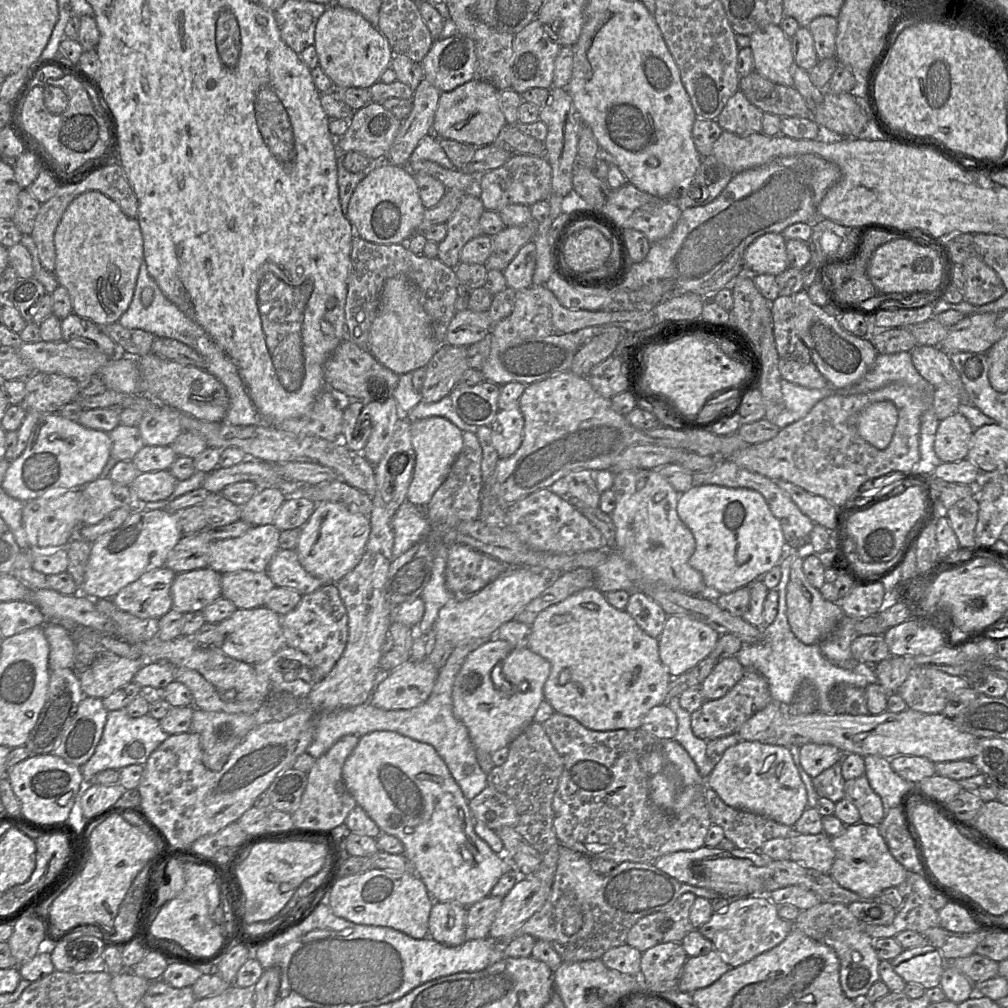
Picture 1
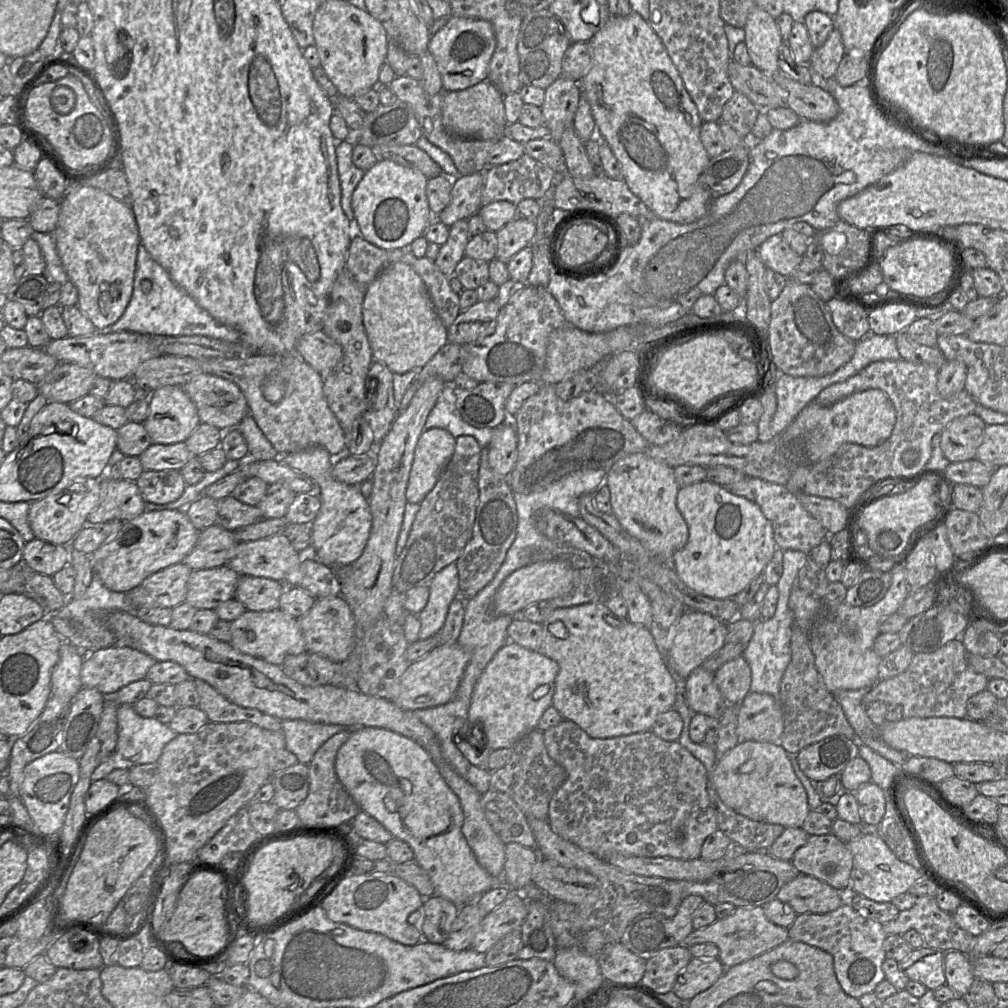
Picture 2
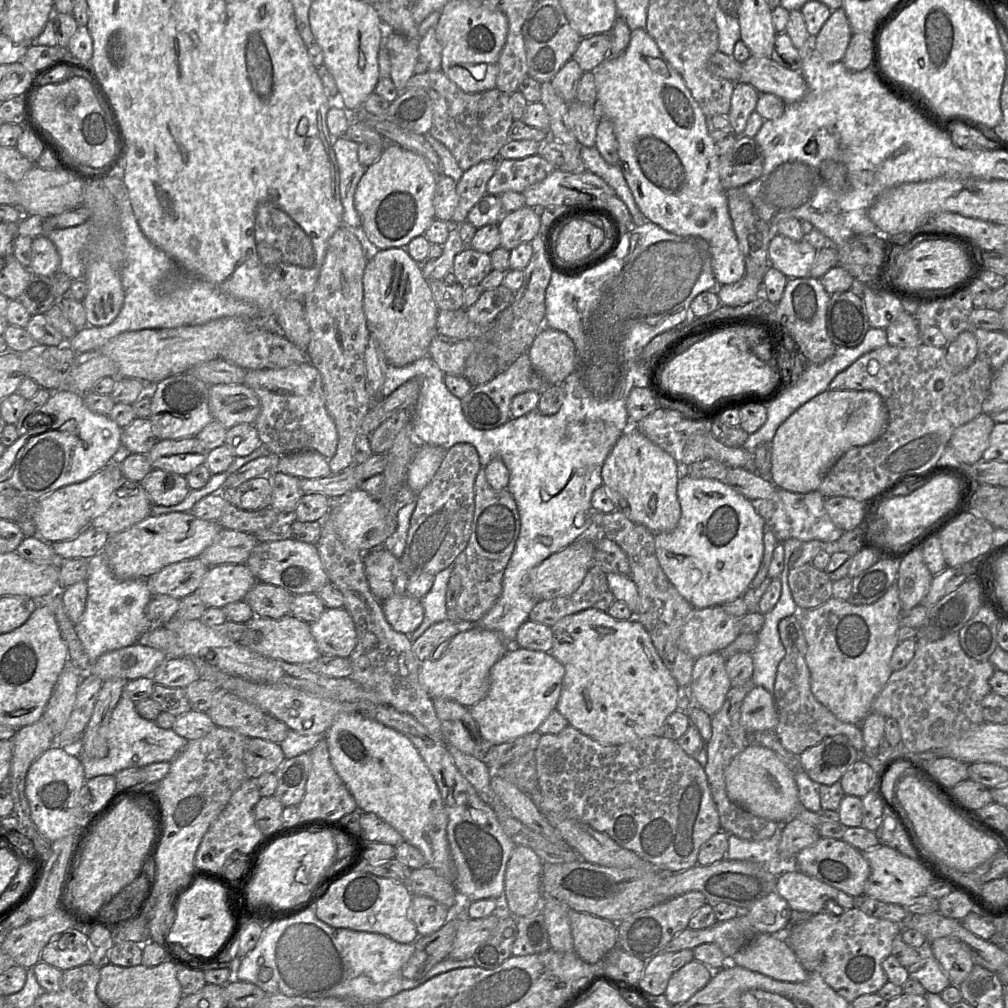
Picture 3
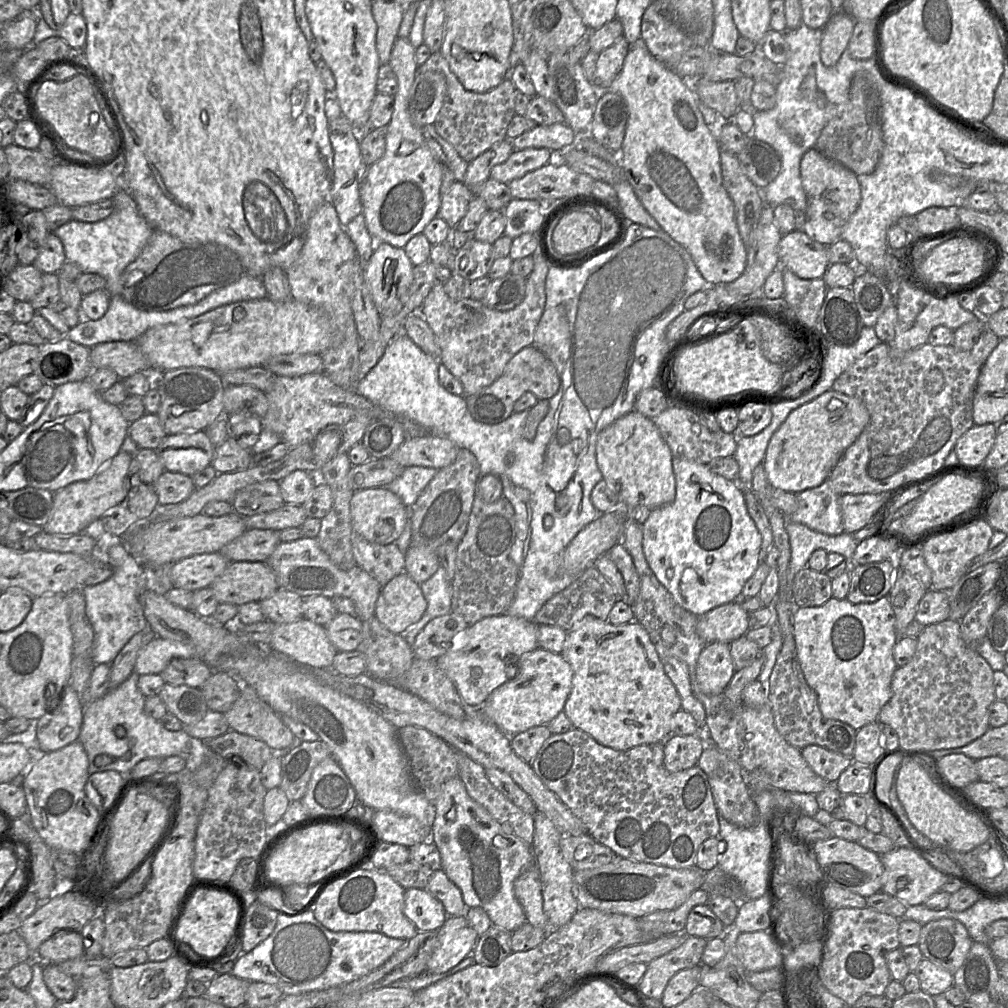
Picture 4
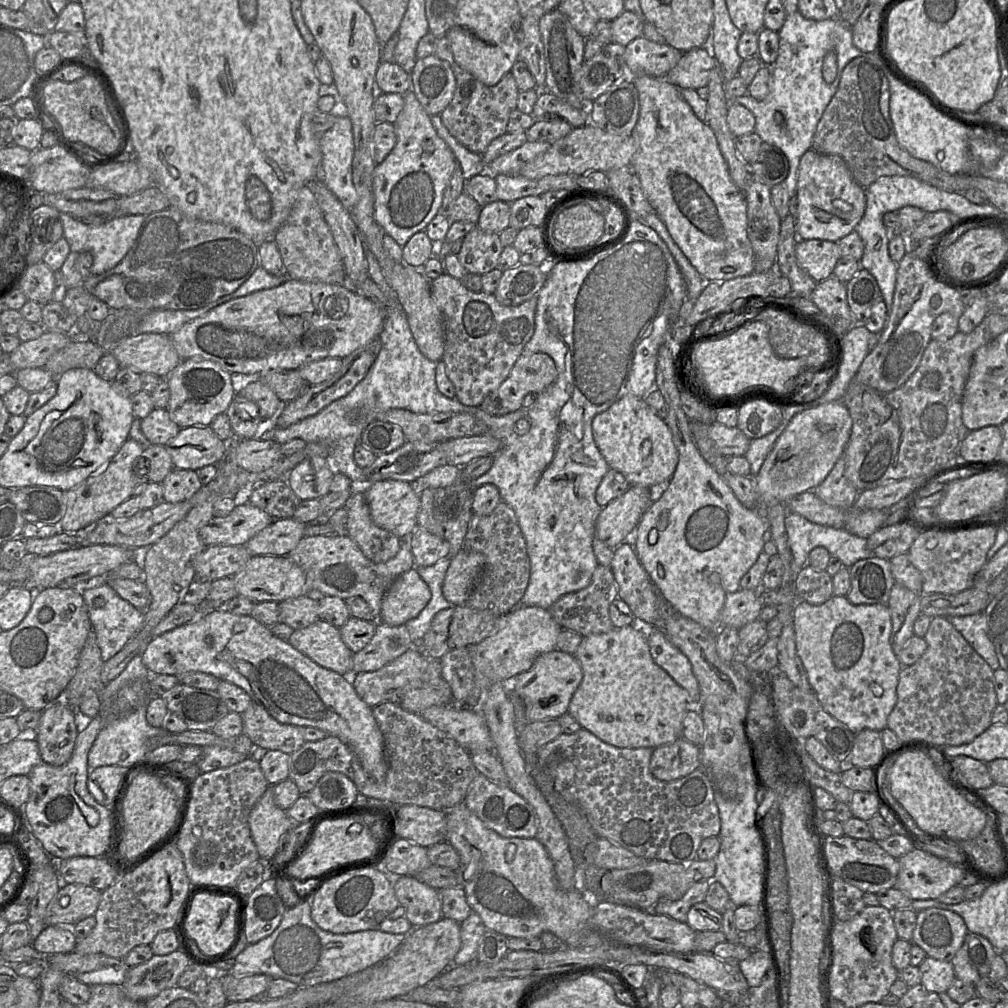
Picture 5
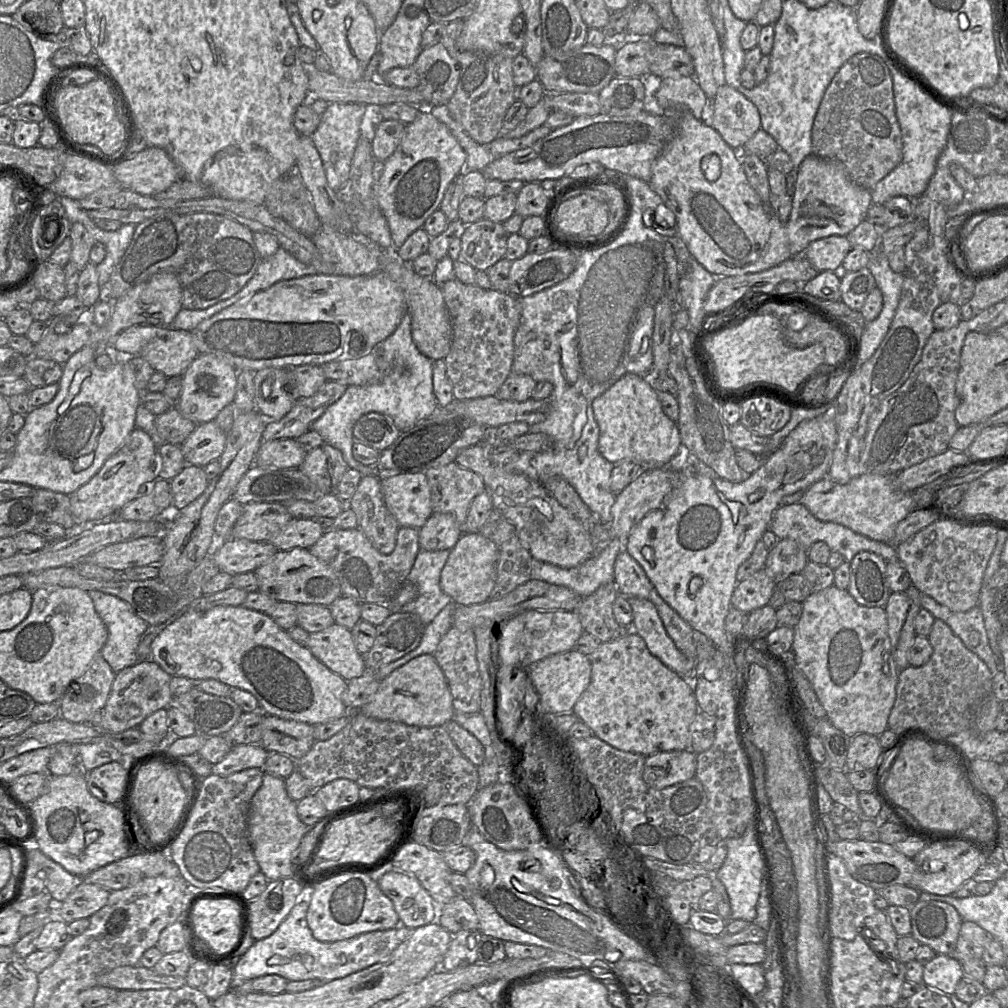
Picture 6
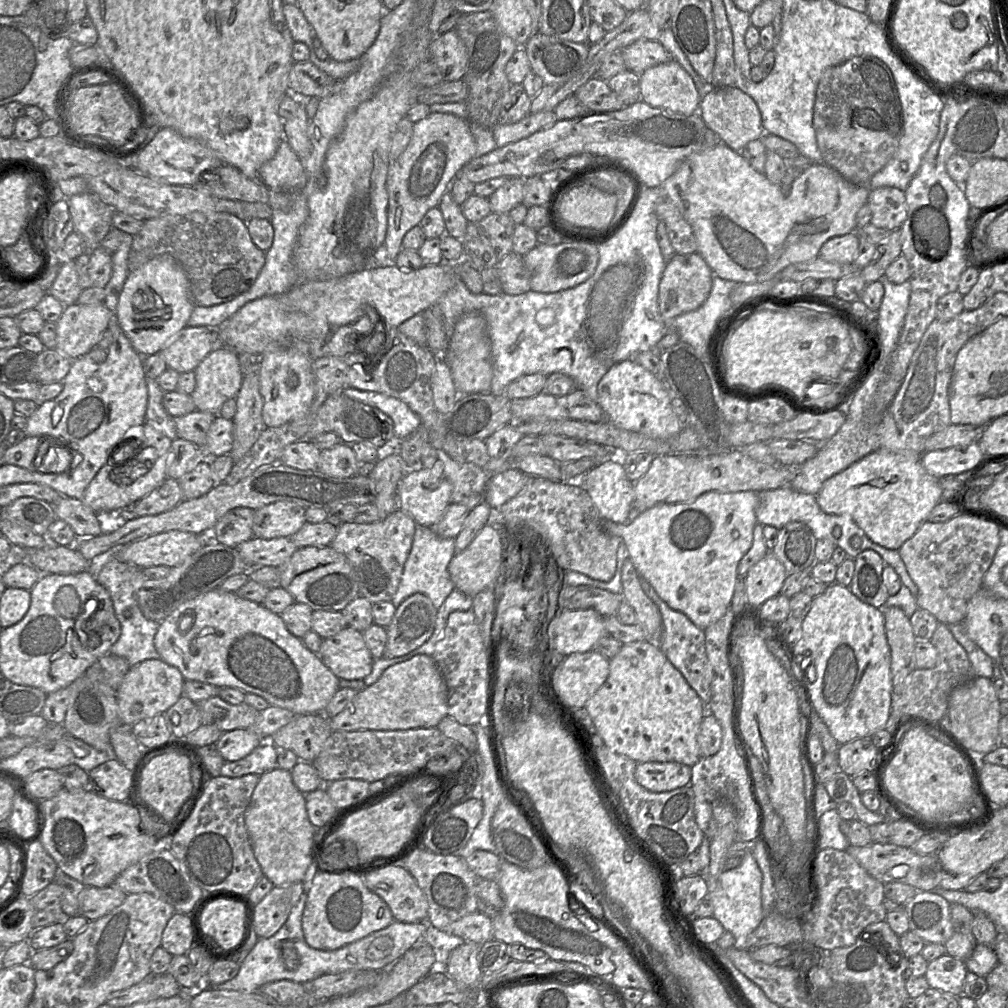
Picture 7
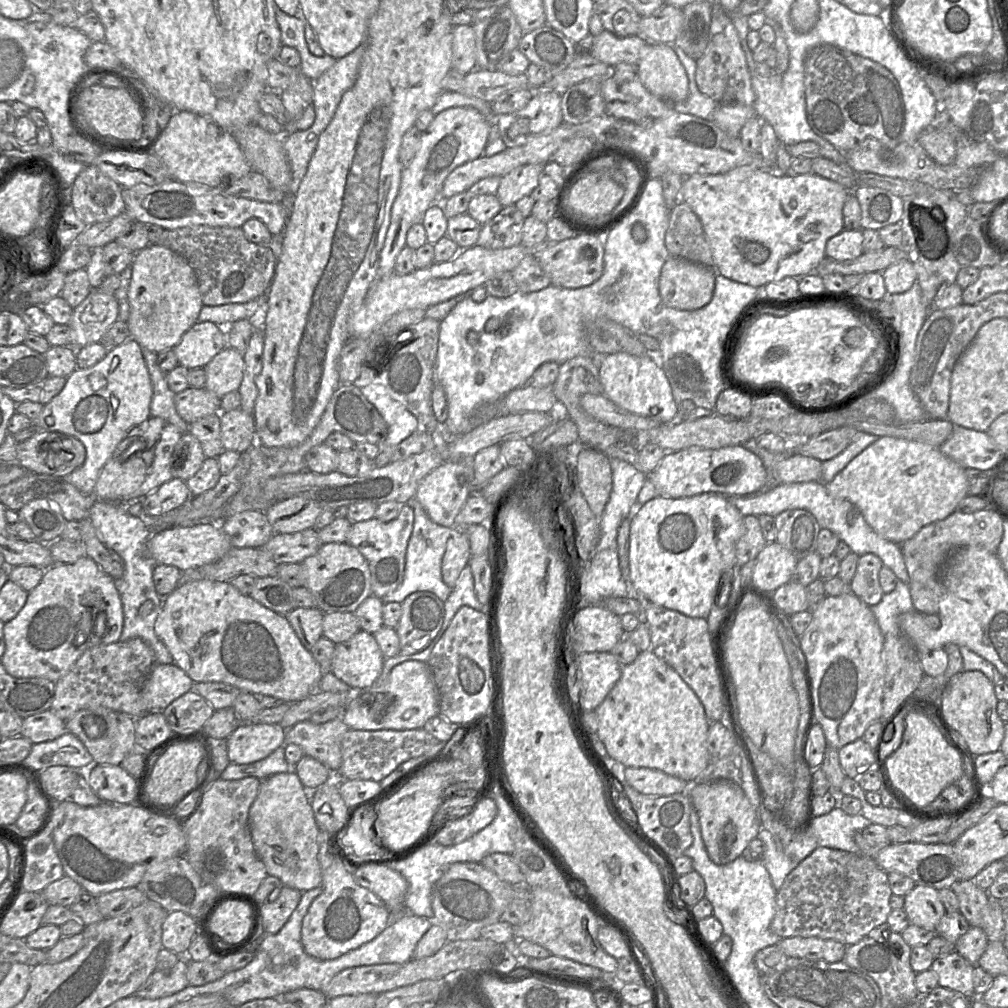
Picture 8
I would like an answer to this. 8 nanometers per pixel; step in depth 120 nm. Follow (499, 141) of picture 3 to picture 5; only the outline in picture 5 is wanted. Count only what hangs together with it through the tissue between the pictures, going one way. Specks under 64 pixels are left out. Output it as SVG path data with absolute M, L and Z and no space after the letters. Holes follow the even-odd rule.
M447 35L438 39L433 53L446 61L456 78L456 90L450 104L440 114L449 133L468 150L483 154L495 138L507 133L507 124L512 111L517 109L519 89L511 71L494 86L486 86L462 69L454 60Z

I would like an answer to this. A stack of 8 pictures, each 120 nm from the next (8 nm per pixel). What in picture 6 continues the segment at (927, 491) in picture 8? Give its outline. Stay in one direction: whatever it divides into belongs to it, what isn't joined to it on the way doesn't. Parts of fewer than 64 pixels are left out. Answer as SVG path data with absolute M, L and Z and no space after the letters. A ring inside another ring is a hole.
M862 473L846 484L838 484L825 477L805 490L799 503L820 521L841 524L888 544L892 544L897 525L915 510L912 493L897 489L893 476L876 473Z

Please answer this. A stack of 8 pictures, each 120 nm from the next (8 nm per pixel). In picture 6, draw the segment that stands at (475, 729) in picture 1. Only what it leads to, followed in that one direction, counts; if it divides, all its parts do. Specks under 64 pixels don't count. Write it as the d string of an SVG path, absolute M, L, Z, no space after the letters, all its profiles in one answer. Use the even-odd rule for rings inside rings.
M577 650L551 655L535 664L530 665L525 672L531 687L538 692L536 716L544 718L546 715L572 712L577 700L587 689L591 681L591 662L588 656Z

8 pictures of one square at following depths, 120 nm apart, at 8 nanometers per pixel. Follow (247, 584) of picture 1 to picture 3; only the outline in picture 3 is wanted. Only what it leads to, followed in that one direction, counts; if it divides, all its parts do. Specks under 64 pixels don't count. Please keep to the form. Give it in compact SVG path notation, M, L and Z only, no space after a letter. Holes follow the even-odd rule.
M258 581L243 600L258 617L280 619L291 615L292 595L278 586Z

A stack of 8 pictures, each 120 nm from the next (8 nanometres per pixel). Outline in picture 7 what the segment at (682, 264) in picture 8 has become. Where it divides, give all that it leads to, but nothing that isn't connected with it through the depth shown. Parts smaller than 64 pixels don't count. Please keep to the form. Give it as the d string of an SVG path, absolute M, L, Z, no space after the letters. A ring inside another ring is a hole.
M698 252L676 253L666 263L659 284L658 304L662 318L672 319L702 306L711 292L713 276L713 271Z

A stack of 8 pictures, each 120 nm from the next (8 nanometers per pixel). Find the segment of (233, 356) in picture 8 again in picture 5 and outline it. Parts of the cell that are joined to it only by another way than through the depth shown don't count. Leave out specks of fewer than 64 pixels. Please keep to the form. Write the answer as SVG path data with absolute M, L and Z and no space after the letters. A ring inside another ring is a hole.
M192 357L180 362L166 377L170 398L168 411L170 419L180 429L191 426L209 426L219 414L225 413L238 389L236 376L222 369L217 363Z

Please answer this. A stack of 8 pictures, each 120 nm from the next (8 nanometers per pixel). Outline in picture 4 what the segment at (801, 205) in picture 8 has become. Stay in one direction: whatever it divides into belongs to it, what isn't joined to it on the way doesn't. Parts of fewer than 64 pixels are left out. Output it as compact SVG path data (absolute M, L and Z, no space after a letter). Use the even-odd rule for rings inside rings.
M639 38L630 44L623 67L608 90L621 95L628 107L619 165L642 205L663 231L690 253L708 285L735 281L746 268L747 249L738 231L734 203L723 185L719 143L699 111L690 82L658 61ZM815 148L802 156L800 175L807 197L803 232L811 239L830 246L840 238L844 226L860 204L861 189L857 175L842 164L826 158Z

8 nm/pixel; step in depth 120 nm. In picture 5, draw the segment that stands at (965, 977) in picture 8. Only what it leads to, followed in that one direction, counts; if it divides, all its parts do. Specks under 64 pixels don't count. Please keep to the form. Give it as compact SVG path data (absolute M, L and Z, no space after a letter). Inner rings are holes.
M927 956L918 967L921 973L921 984L930 992L946 992L956 979L951 961Z

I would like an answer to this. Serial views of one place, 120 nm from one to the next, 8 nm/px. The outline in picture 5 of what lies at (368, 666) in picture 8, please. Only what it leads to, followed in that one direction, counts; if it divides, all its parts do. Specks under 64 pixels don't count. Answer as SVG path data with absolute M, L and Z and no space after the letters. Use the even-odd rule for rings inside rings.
M323 620L295 629L287 640L319 666L341 675L353 674L353 652L343 642L339 628Z

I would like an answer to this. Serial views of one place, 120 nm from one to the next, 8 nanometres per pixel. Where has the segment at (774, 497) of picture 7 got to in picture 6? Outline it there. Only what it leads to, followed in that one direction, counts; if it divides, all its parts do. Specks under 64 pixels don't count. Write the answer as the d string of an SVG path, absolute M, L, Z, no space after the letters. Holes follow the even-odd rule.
M801 503L790 505L780 505L774 512L769 524L772 531L779 540L792 539L797 542L805 551L809 551L816 542L824 542L831 551L840 553L846 562L851 562L856 554L862 551L869 551L881 556L887 562L899 562L896 548L893 544L888 544L873 540L862 534L837 523L823 522L815 518Z

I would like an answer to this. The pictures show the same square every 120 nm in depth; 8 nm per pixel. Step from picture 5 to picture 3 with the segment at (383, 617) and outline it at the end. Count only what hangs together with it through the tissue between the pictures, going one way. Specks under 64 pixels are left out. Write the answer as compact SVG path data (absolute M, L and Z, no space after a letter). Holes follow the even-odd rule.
M407 593L392 596L381 604L386 620L397 632L409 636L422 623L424 609L421 600Z

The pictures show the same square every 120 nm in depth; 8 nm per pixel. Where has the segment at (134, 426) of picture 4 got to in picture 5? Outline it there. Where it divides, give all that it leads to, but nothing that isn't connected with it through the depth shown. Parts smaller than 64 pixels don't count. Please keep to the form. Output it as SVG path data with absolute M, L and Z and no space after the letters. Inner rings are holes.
M155 408L141 419L140 427L151 445L164 446L180 431L180 427L170 419L165 408Z

